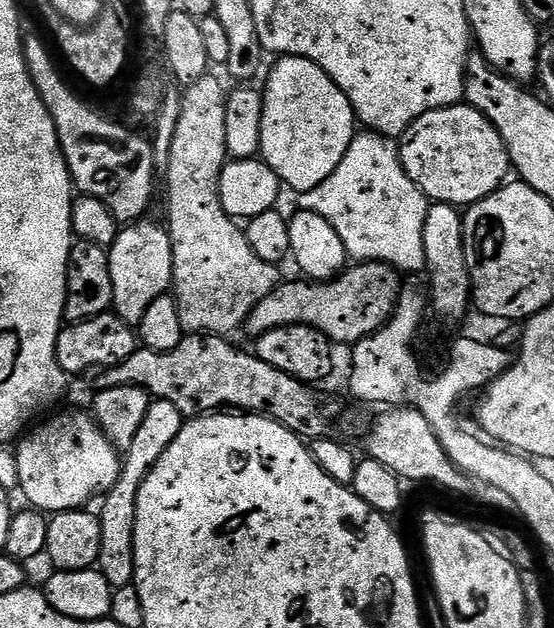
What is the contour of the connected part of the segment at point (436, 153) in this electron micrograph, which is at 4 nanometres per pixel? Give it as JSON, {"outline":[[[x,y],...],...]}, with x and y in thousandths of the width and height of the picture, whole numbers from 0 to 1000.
{"outline":[[[843,166],[791,172],[755,185],[755,191],[747,191],[729,205],[718,231],[722,258],[733,280],[740,280],[740,287],[747,287],[753,299],[782,323],[809,322],[825,331],[843,331],[903,301],[919,282],[915,277],[921,277],[917,237],[906,217],[895,209],[892,197],[884,197],[884,191],[870,185],[870,178]]]}

